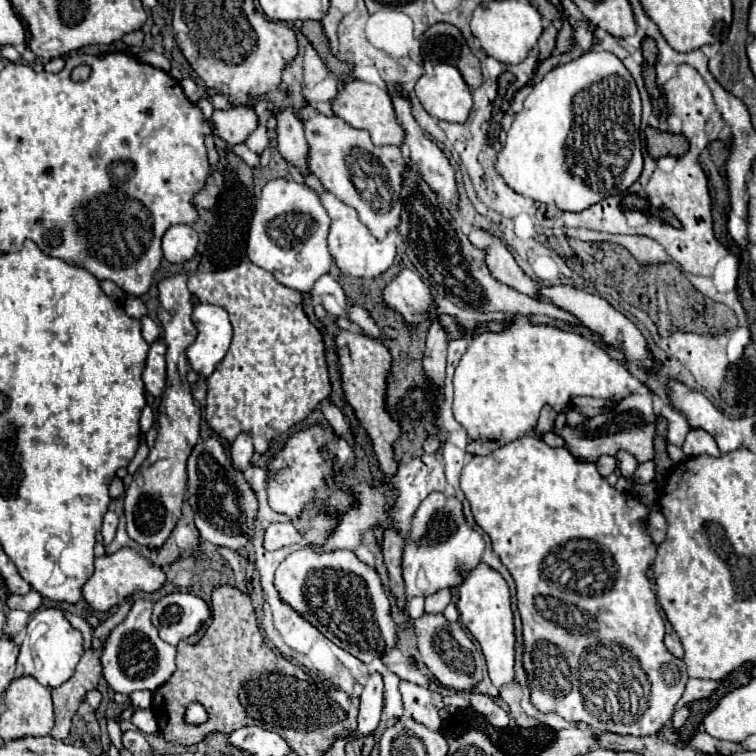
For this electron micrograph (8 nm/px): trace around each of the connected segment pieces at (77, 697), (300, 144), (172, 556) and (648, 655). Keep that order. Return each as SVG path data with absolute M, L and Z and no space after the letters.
M128 596L128 598L118 606L118 610L116 610L110 618L106 618L106 620L94 630L92 648L86 650L84 656L80 658L80 662L78 662L78 666L76 666L76 670L74 670L74 676L72 676L68 682L64 682L60 688L54 688L54 690L52 690L54 712L56 712L56 724L54 724L52 732L50 732L50 736L58 738L58 740L64 740L64 738L68 736L68 732L70 732L70 722L72 722L72 716L74 716L76 710L78 710L78 704L84 700L86 692L90 692L90 690L96 688L98 678L100 678L100 674L102 674L102 664L100 664L100 658L102 658L102 646L104 646L108 634L110 634L110 632L112 632L112 630L114 630L124 618L126 618L126 614L130 612L130 608L132 608L132 596Z
M290 108L280 110L274 116L278 120L276 132L278 132L278 150L280 150L282 158L286 162L290 162L292 166L300 168L300 172L304 176L312 174L310 164L308 164L308 142L304 136L302 122Z
M170 536L166 542L164 542L164 546L158 550L158 558L156 558L156 562L154 562L154 566L158 566L158 568L164 568L164 566L168 566L168 564L172 564L178 556L182 554L182 550L176 546L176 542L174 542L174 536Z
M526 436L518 442L512 442L486 458L472 456L462 468L460 488L466 500L470 502L470 510L476 524L490 536L494 552L500 556L500 562L508 568L508 572L516 582L516 598L518 598L518 612L522 618L522 638L524 638L522 666L530 682L528 686L530 702L542 714L554 712L568 722L584 722L592 726L596 732L648 736L648 734L656 734L662 726L666 726L672 720L676 702L684 694L688 674L686 674L686 664L680 658L672 656L664 646L664 620L660 616L654 584L646 574L650 564L654 562L656 548L658 548L646 526L646 518L650 512L648 506L638 502L632 494L618 492L614 486L610 486L606 478L600 476L600 472L596 470L596 464L574 458L566 448L552 448L542 440L538 440L536 436Z

